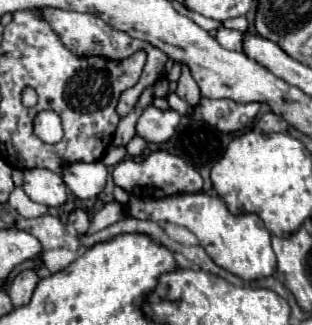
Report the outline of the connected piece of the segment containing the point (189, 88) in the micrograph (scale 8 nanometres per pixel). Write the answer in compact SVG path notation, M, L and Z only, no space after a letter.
M180 63L180 65L182 65L182 75L180 75L180 79L178 79L176 95L178 95L178 97L182 97L186 103L190 103L190 105L194 107L194 105L200 101L198 85L196 85L196 81L192 79L192 75L190 75L188 67L186 67L184 63Z

